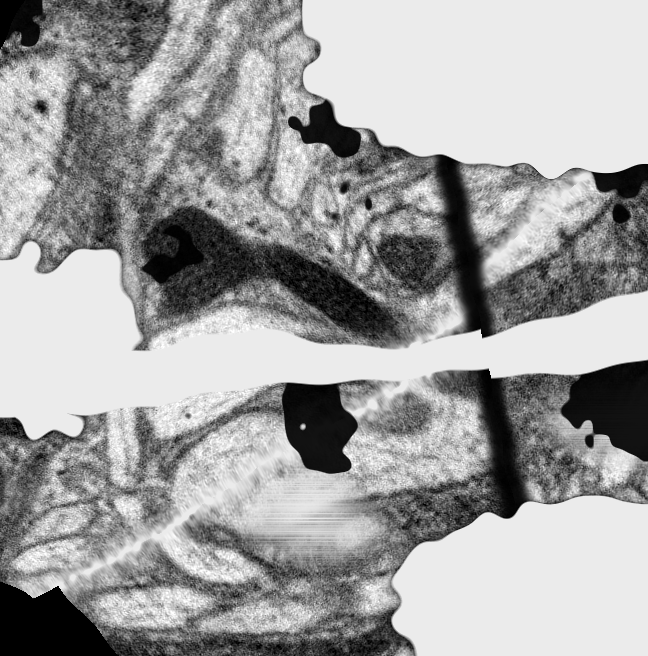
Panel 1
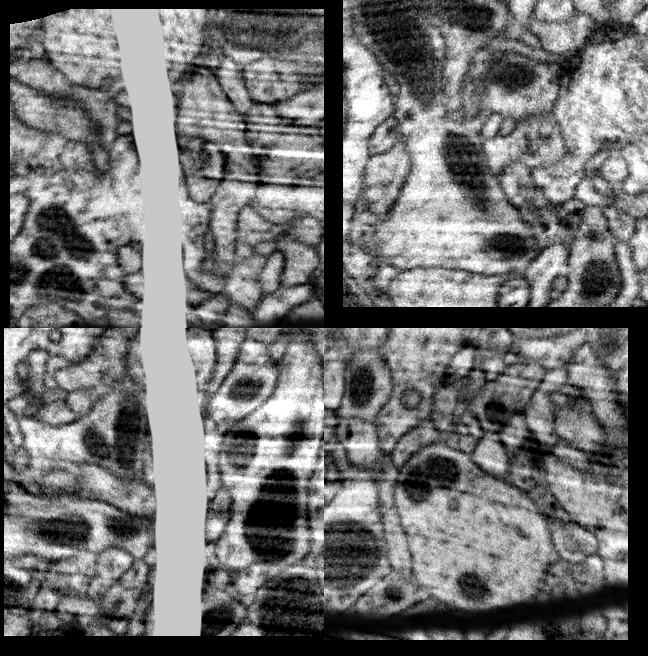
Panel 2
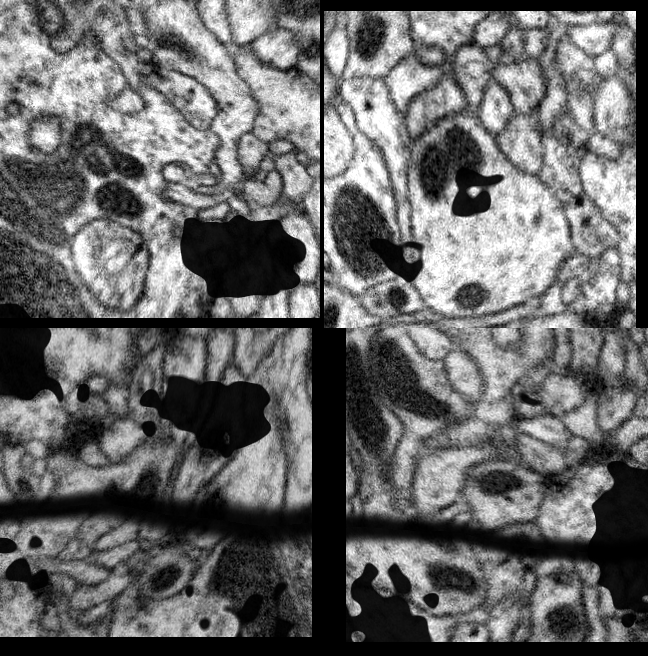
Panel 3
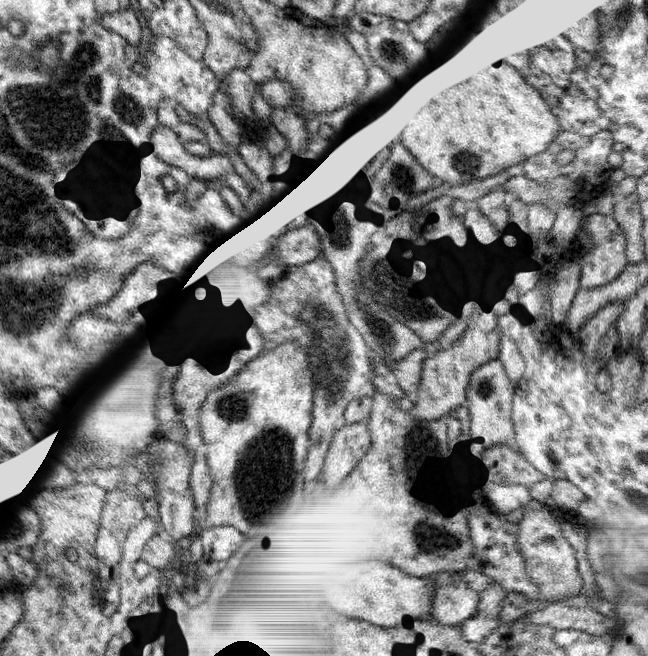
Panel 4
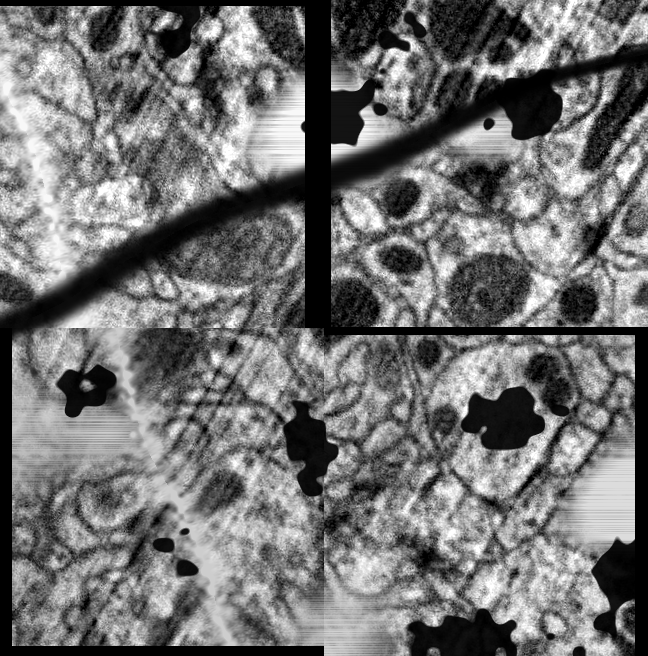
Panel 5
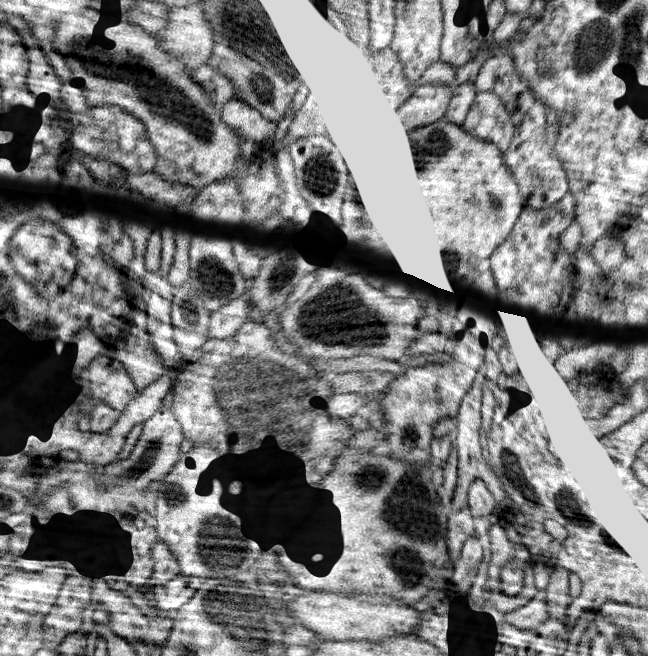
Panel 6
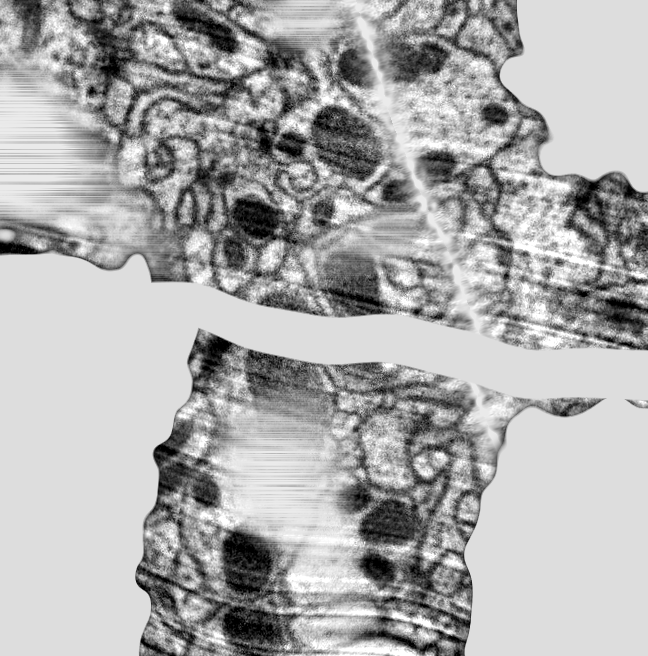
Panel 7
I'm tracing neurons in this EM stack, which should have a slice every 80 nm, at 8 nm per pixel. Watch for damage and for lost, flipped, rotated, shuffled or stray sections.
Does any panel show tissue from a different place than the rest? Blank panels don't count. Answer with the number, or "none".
1

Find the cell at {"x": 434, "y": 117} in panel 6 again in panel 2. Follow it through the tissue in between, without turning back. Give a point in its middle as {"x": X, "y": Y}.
{"x": 426, "y": 434}

